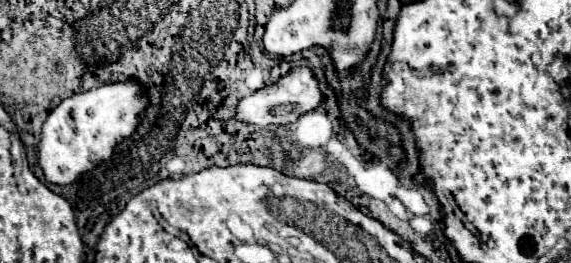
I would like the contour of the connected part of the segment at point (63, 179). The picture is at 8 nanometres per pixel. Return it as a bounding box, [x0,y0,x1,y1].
[37,79,147,185]

